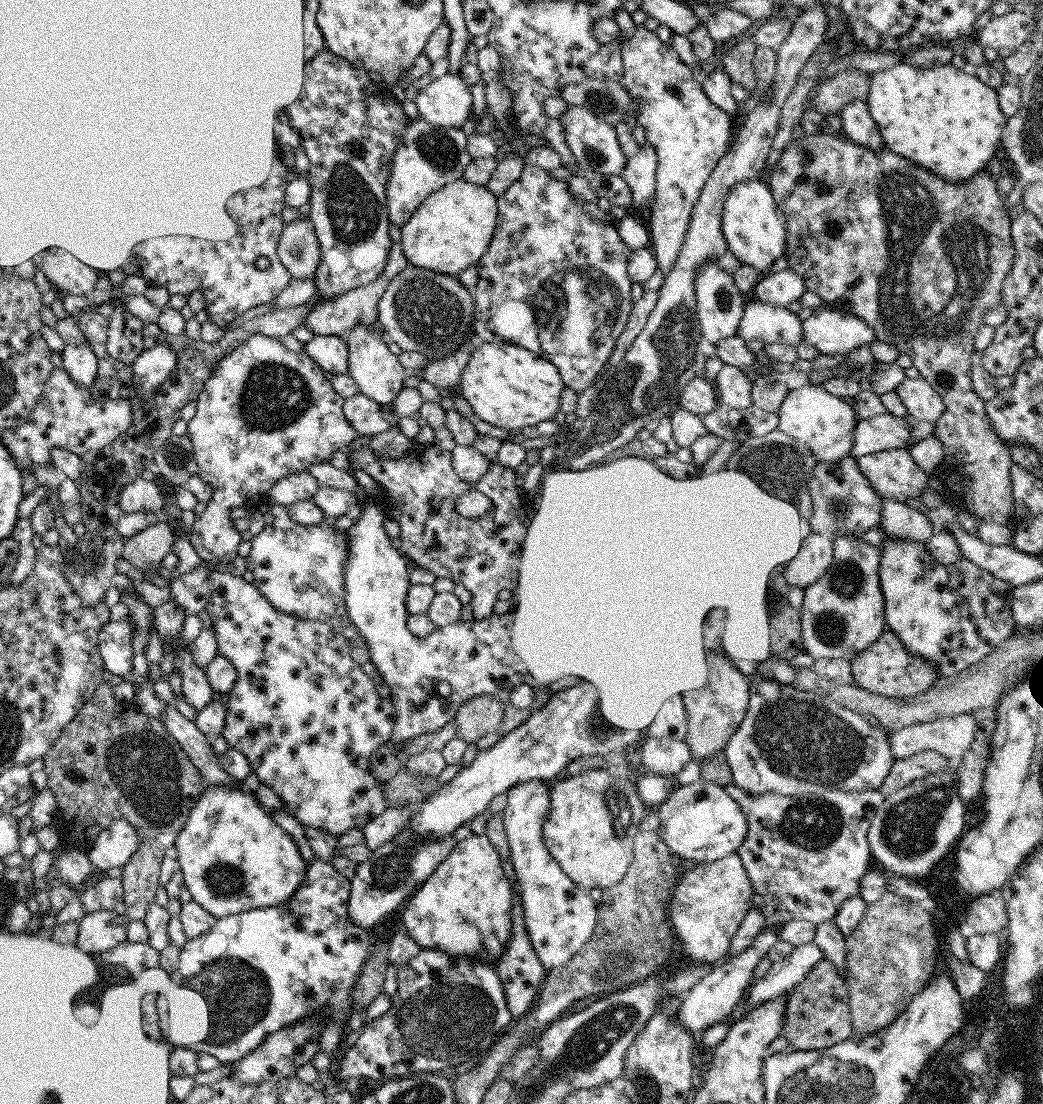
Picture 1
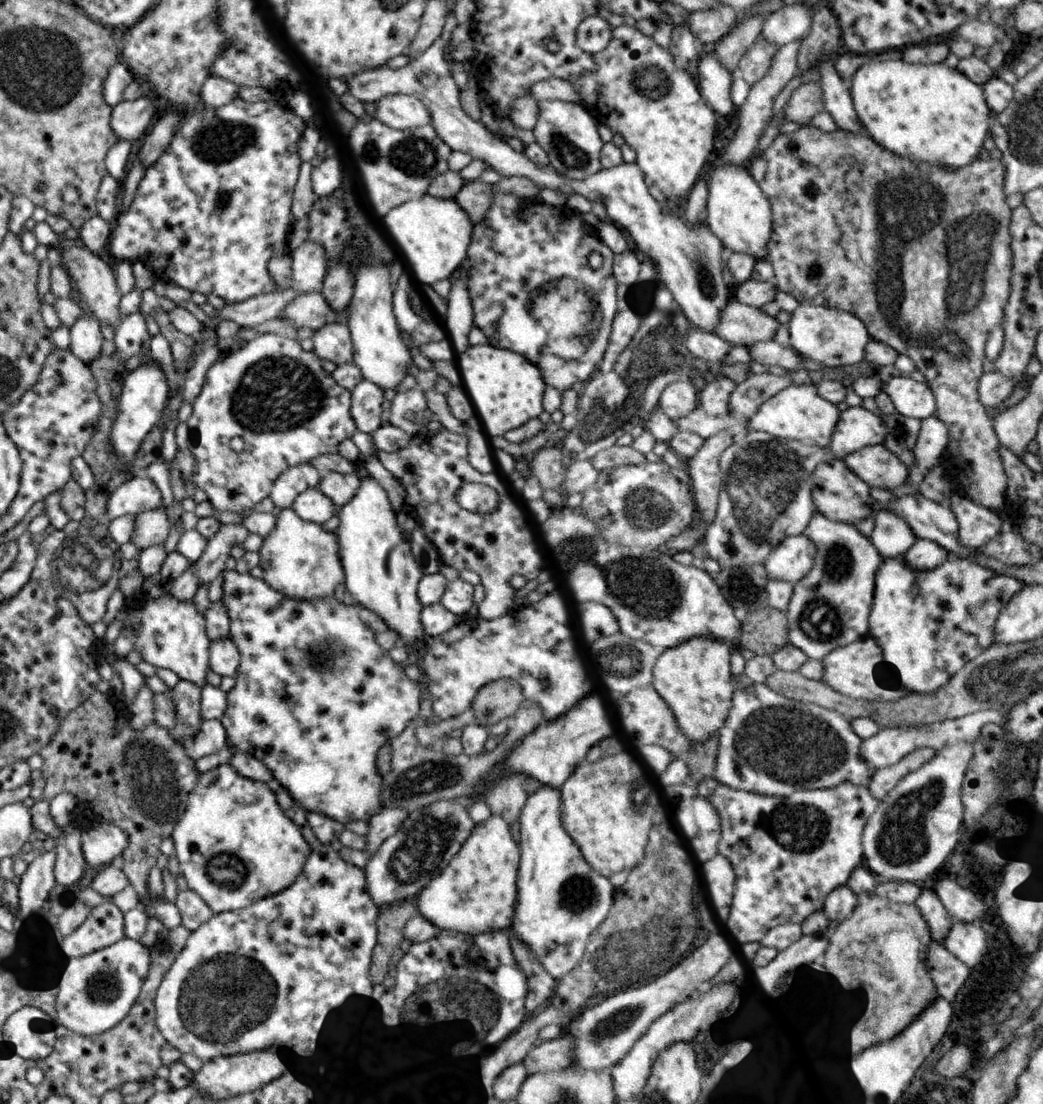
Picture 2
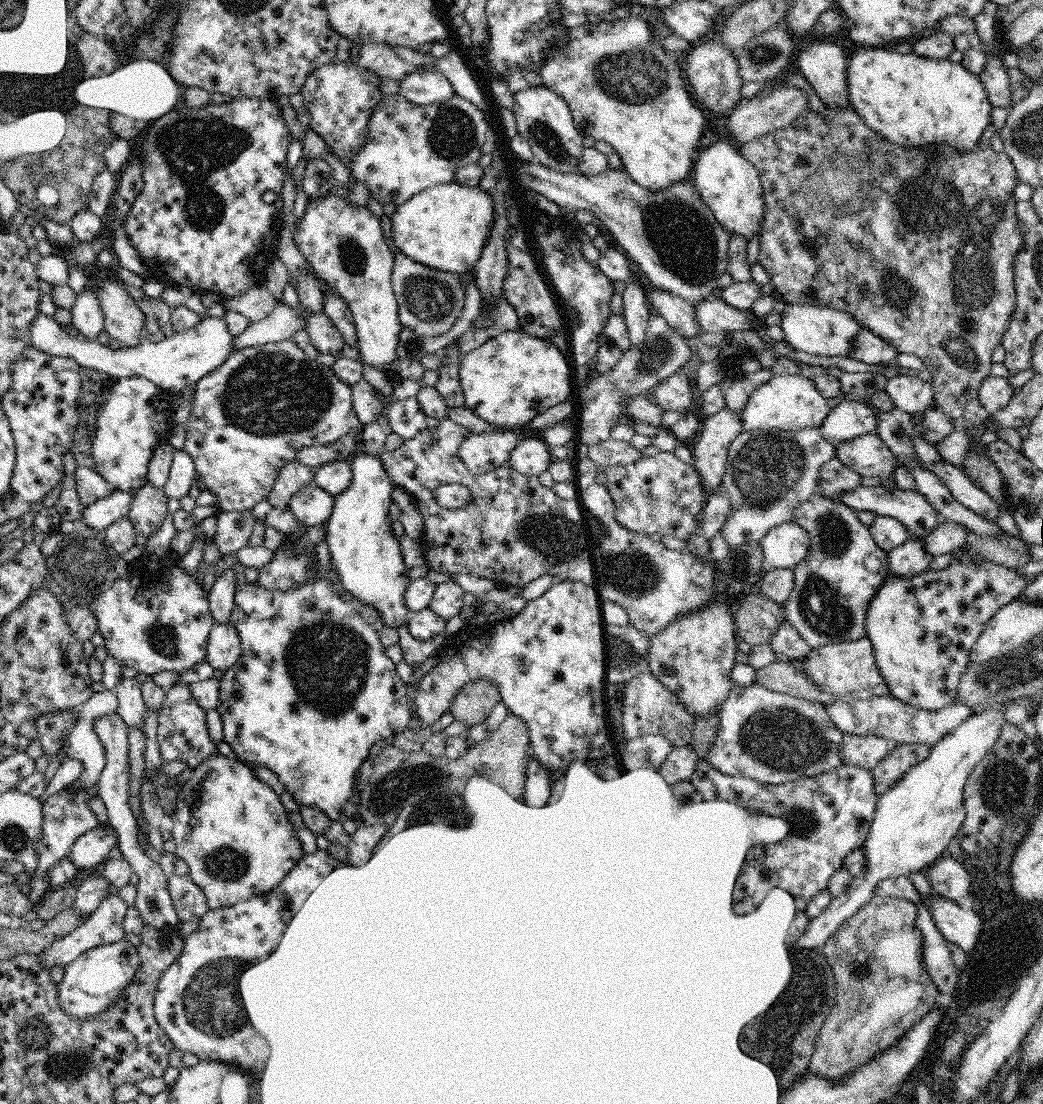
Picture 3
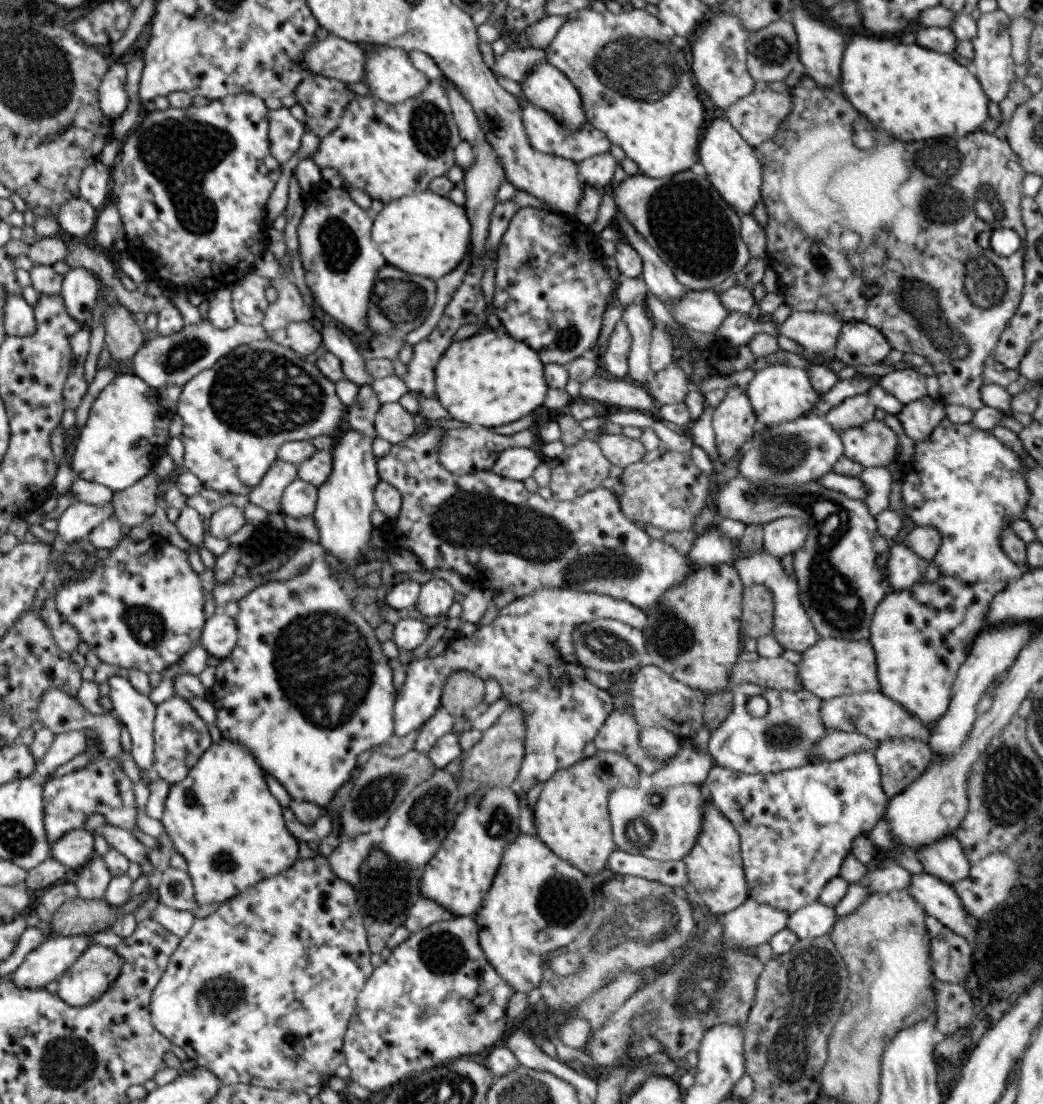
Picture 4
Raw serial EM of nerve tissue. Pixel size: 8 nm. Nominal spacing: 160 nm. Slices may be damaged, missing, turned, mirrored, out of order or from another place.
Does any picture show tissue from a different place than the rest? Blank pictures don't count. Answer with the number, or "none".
none

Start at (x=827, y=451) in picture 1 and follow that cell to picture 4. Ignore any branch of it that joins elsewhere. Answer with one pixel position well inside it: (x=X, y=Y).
(x=779, y=394)

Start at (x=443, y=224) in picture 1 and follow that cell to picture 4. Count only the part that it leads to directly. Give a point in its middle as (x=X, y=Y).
(x=427, y=234)

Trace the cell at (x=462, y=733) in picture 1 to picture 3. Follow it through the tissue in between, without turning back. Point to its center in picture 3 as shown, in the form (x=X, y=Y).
(x=473, y=705)

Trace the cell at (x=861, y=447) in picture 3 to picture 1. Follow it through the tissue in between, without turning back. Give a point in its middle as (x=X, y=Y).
(x=893, y=474)

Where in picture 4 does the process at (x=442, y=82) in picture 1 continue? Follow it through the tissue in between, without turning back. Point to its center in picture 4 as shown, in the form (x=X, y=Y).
(x=390, y=75)

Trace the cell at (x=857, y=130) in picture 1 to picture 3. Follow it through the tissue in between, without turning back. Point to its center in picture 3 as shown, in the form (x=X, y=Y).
(x=822, y=64)

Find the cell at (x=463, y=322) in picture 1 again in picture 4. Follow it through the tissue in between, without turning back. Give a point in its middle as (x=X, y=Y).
(x=401, y=303)

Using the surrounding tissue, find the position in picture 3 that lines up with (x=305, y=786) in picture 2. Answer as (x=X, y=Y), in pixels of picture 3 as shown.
(x=300, y=790)

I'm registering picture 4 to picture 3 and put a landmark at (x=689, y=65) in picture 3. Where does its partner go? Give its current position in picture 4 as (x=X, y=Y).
(x=701, y=62)

